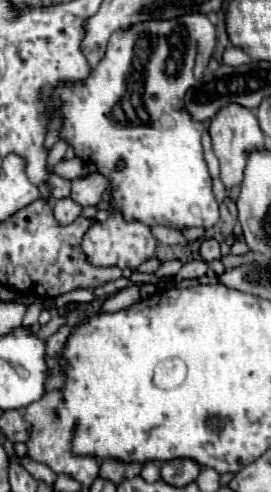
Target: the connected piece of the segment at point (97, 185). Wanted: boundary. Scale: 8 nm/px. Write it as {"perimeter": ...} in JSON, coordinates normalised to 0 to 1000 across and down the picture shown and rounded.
{"perimeter":[[[351,348],[328,352],[314,360],[292,360],[269,368],[269,384],[262,384],[262,404],[284,409],[292,417],[321,421],[321,417],[358,417],[373,409],[380,388],[402,380],[402,364]]]}

